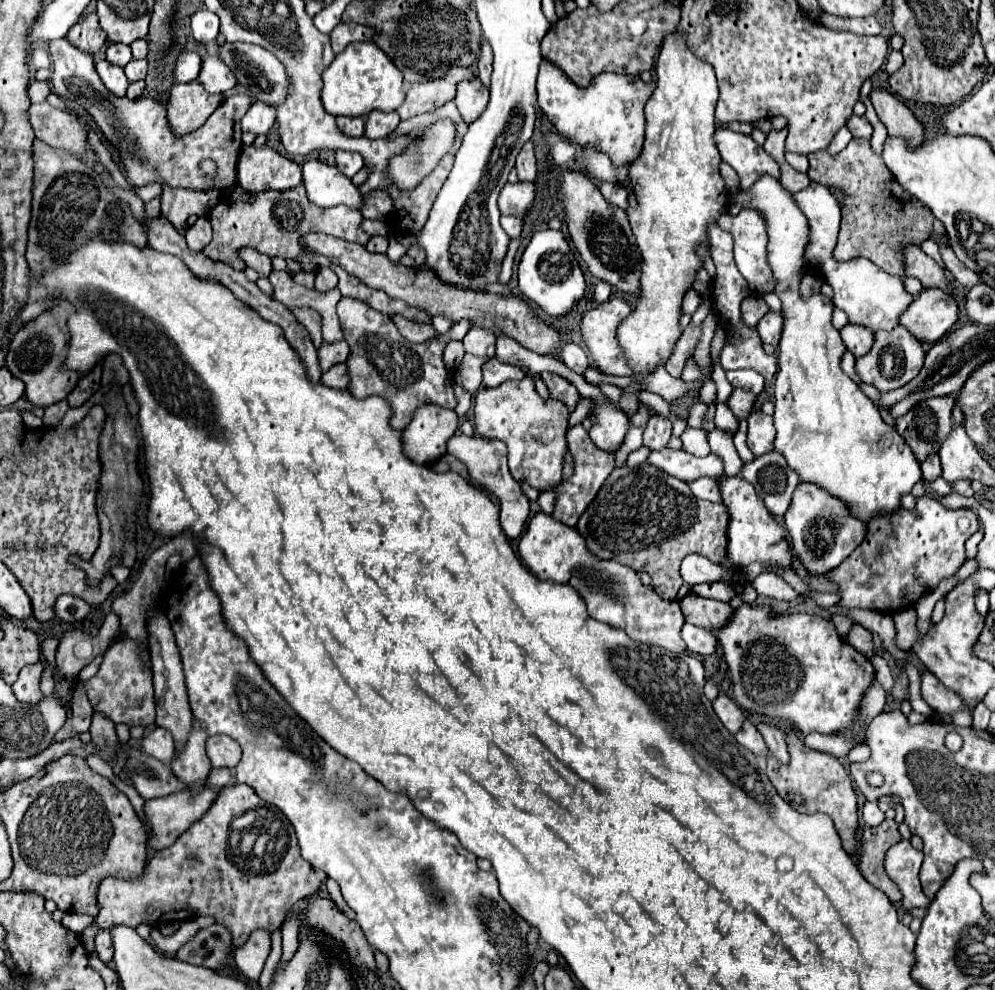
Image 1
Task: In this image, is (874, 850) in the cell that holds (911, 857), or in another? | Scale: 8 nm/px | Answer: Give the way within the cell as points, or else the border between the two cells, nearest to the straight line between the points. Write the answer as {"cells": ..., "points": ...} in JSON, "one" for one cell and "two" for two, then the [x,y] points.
{"cells":"two","points":[[898,905],[902,900],[902,894],[895,882],[885,872],[884,857],[889,848],[902,839]]}

